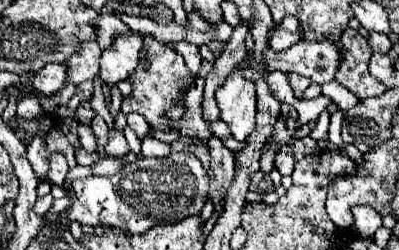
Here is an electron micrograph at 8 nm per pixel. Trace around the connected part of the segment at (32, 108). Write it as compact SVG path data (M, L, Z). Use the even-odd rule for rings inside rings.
M23 91L25 95L19 99L17 103L17 117L23 119L33 119L37 115L41 115L41 105L39 105L39 97L35 91Z

